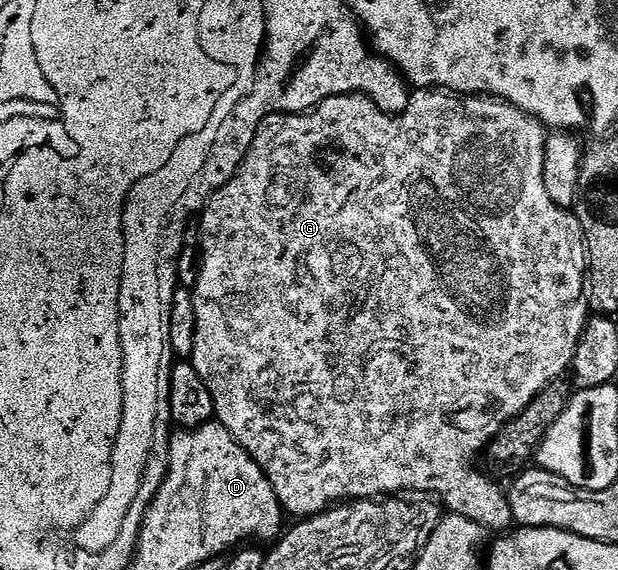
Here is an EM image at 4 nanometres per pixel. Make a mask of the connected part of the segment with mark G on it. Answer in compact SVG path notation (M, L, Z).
M421 88L421 89L418 89L418 90L415 90L415 91L412 91L412 92L411 92L411 101L410 101L410 102L409 102L409 106L408 106L408 107L407 107L407 109L405 109L405 111L404 111L404 112L402 112L402 114L401 114L401 115L400 115L400 116L389 116L389 115L387 115L387 113L385 113L385 112L382 112L382 111L381 111L381 109L379 109L379 107L378 107L378 106L376 106L376 104L375 104L375 103L373 103L373 102L372 102L372 101L371 101L371 100L370 100L370 98L369 98L369 97L367 97L367 96L364 96L364 95L362 95L362 94L352 94L352 95L349 95L349 96L330 96L330 97L329 97L329 98L325 98L325 102L321 102L321 103L320 103L320 104L318 104L318 105L317 105L317 106L316 106L316 107L315 107L315 108L313 108L313 109L311 109L311 111L309 111L309 112L292 112L292 113L290 113L290 114L288 114L288 113L285 113L285 112L277 112L277 113L275 113L275 115L274 115L274 116L266 116L266 117L265 117L265 119L263 119L263 121L262 121L262 122L261 122L261 123L259 123L259 128L258 128L258 129L257 129L257 130L256 130L256 131L255 131L255 137L254 137L254 138L253 138L253 142L252 142L252 143L251 143L251 145L250 145L250 146L249 146L249 150L248 150L248 151L247 151L247 153L246 153L246 154L245 154L245 158L244 158L244 159L243 159L243 161L242 161L242 162L241 162L241 166L240 166L240 167L239 167L239 168L238 168L238 170L237 170L237 171L235 171L235 177L233 177L233 179L231 179L231 180L230 180L230 182L228 182L228 184L226 184L226 185L225 185L225 186L224 186L224 188L219 188L219 189L218 189L218 190L216 190L216 192L213 192L213 193L212 193L212 194L211 194L211 198L210 198L210 200L208 200L208 202L207 202L207 206L206 206L206 208L204 208L204 209L203 209L203 211L202 211L202 213L201 213L201 219L203 219L203 221L201 221L201 222L200 222L200 224L199 224L199 229L197 229L197 235L198 235L198 237L199 237L199 239L200 239L200 241L201 241L201 251L202 251L202 254L203 254L203 261L202 261L202 262L201 262L201 274L200 274L200 275L199 275L199 277L198 277L198 278L197 278L197 282L196 282L196 283L195 283L195 286L194 286L194 289L193 289L193 291L192 291L192 293L191 293L191 297L192 297L192 298L193 298L193 310L194 310L194 311L195 311L195 313L196 313L196 314L197 314L197 330L196 330L196 331L195 331L195 341L194 341L194 342L193 342L193 354L192 354L192 355L191 355L191 356L190 356L190 357L189 357L189 363L191 363L191 365L193 365L193 366L194 366L194 367L195 367L195 369L196 369L196 370L197 370L197 374L201 374L201 378L202 378L202 380L204 380L204 381L205 381L205 386L209 386L209 394L213 394L213 406L214 406L214 407L215 407L215 420L216 420L216 421L218 421L218 423L220 423L220 424L223 424L223 425L224 425L224 426L225 426L225 430L229 430L229 434L233 434L233 438L234 438L234 439L235 439L235 440L236 440L236 442L237 442L237 443L238 443L238 444L239 444L239 445L240 445L240 446L241 446L241 447L243 447L243 448L244 448L244 449L245 449L245 451L247 451L247 453L248 453L248 454L250 454L250 456L252 456L252 458L254 458L254 460L255 460L255 461L256 461L256 462L257 462L257 466L261 466L261 470L262 470L262 471L263 471L263 473L265 473L265 474L266 474L266 475L267 475L267 477L268 477L268 478L269 478L269 482L270 482L270 483L271 483L271 485L272 485L272 486L273 486L273 490L274 490L274 491L275 491L275 493L276 493L276 494L277 494L277 498L278 498L278 499L279 499L279 503L280 503L280 504L282 504L282 505L283 505L283 510L284 510L284 513L287 513L287 514L290 514L290 515L291 515L291 512L292 512L292 514L293 514L293 515L295 515L295 518L306 518L306 517L308 517L308 516L315 516L315 515L316 515L316 514L318 514L318 513L319 513L319 512L325 512L325 511L327 511L327 509L328 509L328 508L330 508L330 507L332 507L332 506L335 506L335 505L338 505L338 504L339 504L339 503L340 503L340 502L347 502L347 501L352 501L352 500L366 500L366 499L368 499L368 498L386 498L386 497L388 497L388 496L390 496L390 495L392 495L392 494L407 494L407 493L410 493L410 491L409 491L409 490L410 490L410 488L412 488L412 490L413 490L413 491L412 491L412 493L415 493L415 494L426 494L426 495L427 495L427 496L428 496L428 497L431 497L431 498L437 498L437 500L438 500L438 503L439 503L439 504L440 504L440 505L442 505L442 507L443 507L443 508L444 508L444 509L446 509L446 511L447 511L447 512L448 512L448 513L451 513L451 514L454 514L454 515L457 515L457 516L464 516L464 517L465 517L465 518L469 518L469 519L470 519L470 520L472 520L472 521L473 521L473 522L477 522L477 523L478 523L478 524L479 524L479 525L481 525L481 526L482 526L482 528L484 528L484 529L485 529L485 530L490 530L490 531L491 531L491 528L492 528L492 530L493 530L493 531L495 531L495 534L503 534L503 533L506 533L506 532L507 532L507 531L508 531L508 529L510 529L510 528L511 528L511 527L512 527L512 524L513 524L513 521L512 521L512 518L511 518L511 502L510 502L510 499L509 499L509 496L508 496L508 493L507 493L507 492L506 492L506 491L504 491L504 489L503 489L503 492L502 492L502 490L501 490L501 489L499 489L499 488L498 488L498 486L497 486L497 485L495 485L495 484L498 484L498 483L496 483L496 481L495 481L495 480L494 480L494 479L492 479L492 477L491 477L491 476L490 476L490 475L488 475L488 473L487 473L487 472L486 472L486 471L483 471L483 470L480 470L480 472L478 472L478 470L477 470L477 469L475 469L475 459L477 459L477 458L478 458L478 456L479 456L479 459L480 459L480 456L481 456L481 453L482 453L482 452L483 452L483 451L484 451L484 449L486 449L486 447L487 447L487 445L488 445L488 444L490 444L490 443L491 443L491 439L493 439L493 438L494 438L494 437L495 437L495 435L497 435L497 434L498 434L498 433L499 433L499 431L500 431L500 430L502 430L502 429L503 429L503 428L504 428L504 427L505 427L505 425L506 425L506 424L507 424L507 423L508 423L508 422L510 422L510 421L511 421L511 419L513 419L513 418L514 418L514 417L515 417L515 416L519 416L519 415L520 415L520 414L521 414L521 410L525 410L525 406L529 406L529 402L533 402L533 398L534 398L534 397L535 397L535 396L536 396L536 394L537 394L537 393L539 393L539 392L540 392L540 390L542 390L542 389L543 389L543 388L544 388L544 387L545 387L545 386L549 386L549 385L550 385L550 384L552 384L552 383L553 383L553 382L554 382L554 380L557 380L557 379L560 379L560 377L562 377L562 376L563 376L563 375L564 375L564 373L566 373L566 372L567 372L567 371L568 371L568 369L570 369L570 367L571 367L571 363L572 363L572 362L573 362L573 358L574 358L574 357L575 357L575 350L576 350L576 348L577 348L577 342L578 342L578 341L579 341L579 338L580 338L580 336L581 336L581 334L582 334L582 333L583 333L583 328L584 328L584 326L586 326L586 324L587 324L587 322L588 322L588 319L589 319L589 309L588 309L588 306L587 306L587 302L586 302L586 299L585 299L585 277L586 277L586 274L587 274L587 245L586 245L586 243L585 243L585 241L584 241L584 239L583 239L583 227L582 227L582 226L581 226L581 222L580 222L580 221L579 221L579 219L578 219L578 218L576 218L576 216L575 216L575 213L574 213L574 211L571 211L571 210L568 210L568 209L565 209L565 208L562 208L562 207L561 207L561 206L557 206L557 202L553 202L553 198L549 198L549 193L547 193L547 191L546 191L546 190L545 190L545 174L544 174L544 173L543 173L543 170L544 170L544 168L545 168L545 142L546 142L546 140L547 140L547 139L546 139L546 137L545 137L545 128L544 128L544 125L542 125L542 124L540 124L540 123L539 123L539 121L538 121L538 120L536 120L536 119L535 119L535 117L534 117L534 116L530 116L530 115L529 115L529 113L527 113L527 112L523 112L523 111L521 111L521 110L520 110L520 108L515 108L515 107L513 107L513 106L512 106L512 104L509 104L509 103L507 103L507 101L506 101L506 100L500 100L500 99L498 99L498 98L492 98L492 97L491 97L491 96L490 96L490 95L487 95L487 94L460 94L460 93L457 93L457 92L449 92L449 91L447 91L447 89L446 89L446 88Z

